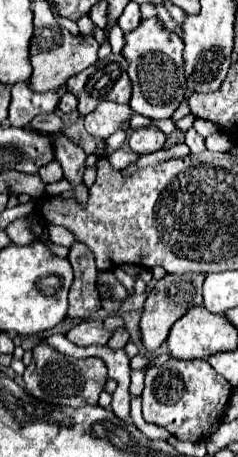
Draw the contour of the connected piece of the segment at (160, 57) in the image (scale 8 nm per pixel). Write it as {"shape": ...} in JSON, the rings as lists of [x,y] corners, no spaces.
{"shape":[[[158,17],[142,21],[138,29],[126,35],[126,47],[122,49],[122,55],[128,61],[128,75],[134,85],[134,93],[130,99],[130,107],[134,113],[144,115],[148,119],[166,119],[172,117],[178,105],[186,99],[182,51],[182,39],[176,33],[164,29]]]}

